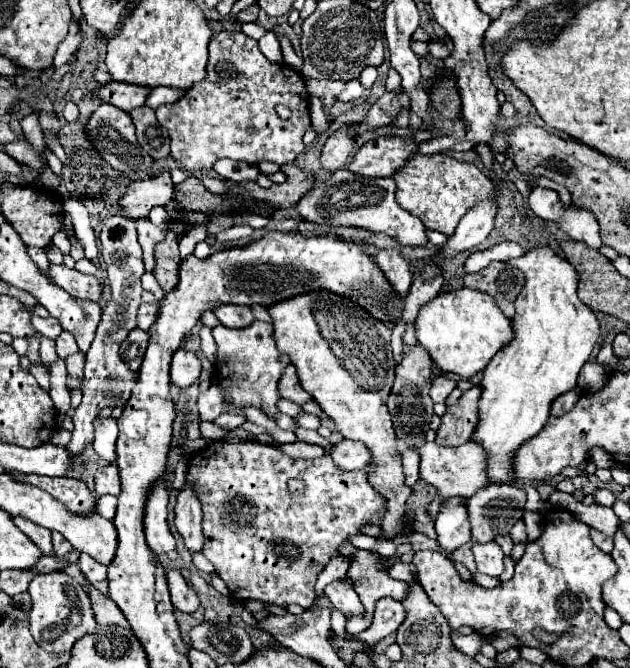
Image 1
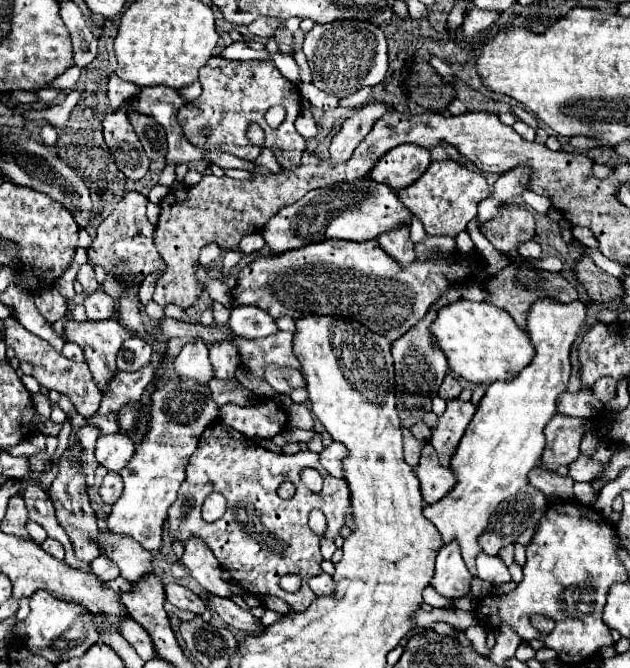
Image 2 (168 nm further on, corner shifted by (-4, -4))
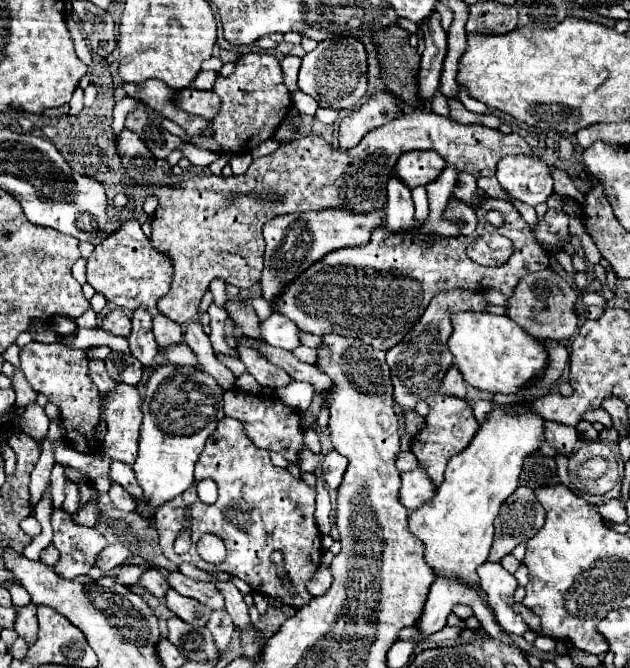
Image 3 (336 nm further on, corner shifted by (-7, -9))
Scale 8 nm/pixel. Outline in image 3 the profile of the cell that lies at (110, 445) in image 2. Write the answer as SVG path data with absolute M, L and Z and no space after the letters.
M114 461L110 465L110 479L114 483L120 483L132 497L140 497L142 495L142 489L134 477L134 469L128 465L128 463L122 463L122 461Z

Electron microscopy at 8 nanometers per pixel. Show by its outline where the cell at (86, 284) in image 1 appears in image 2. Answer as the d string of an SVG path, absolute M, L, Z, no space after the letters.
M101 290L85 296L83 306L87 310L87 318L95 320L95 322L97 320L111 320L115 316L115 300Z

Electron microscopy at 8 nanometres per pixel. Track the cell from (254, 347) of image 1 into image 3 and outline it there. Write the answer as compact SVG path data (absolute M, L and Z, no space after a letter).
M298 345L294 349L294 357L304 361L304 363L316 363L316 349L310 349L306 345Z

